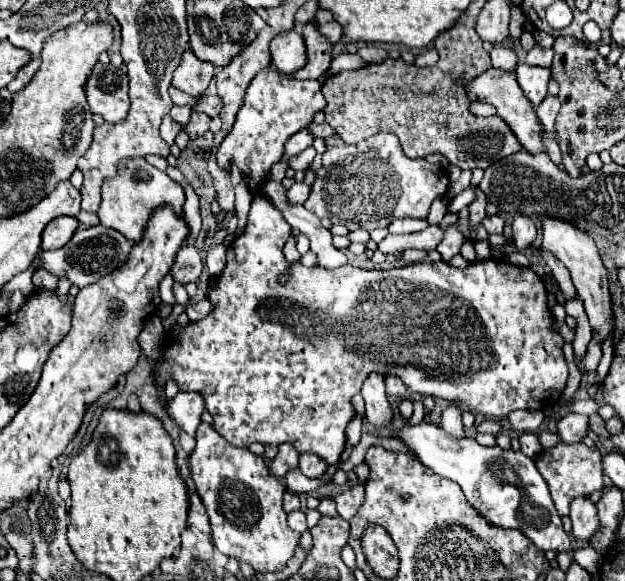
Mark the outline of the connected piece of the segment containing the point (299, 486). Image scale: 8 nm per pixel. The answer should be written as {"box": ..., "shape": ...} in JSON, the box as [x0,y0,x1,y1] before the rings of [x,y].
{"box":[284,462,340,493],"shape":[[[340,462],[336,465],[329,466],[326,473],[320,477],[320,479],[308,479],[308,477],[304,477],[304,475],[300,473],[300,469],[292,469],[292,471],[288,471],[286,477],[284,477],[284,479],[286,479],[286,487],[288,487],[288,491],[292,491],[292,493],[310,493],[310,491],[326,485],[326,483],[330,481],[329,478],[338,471],[339,464]]]}

